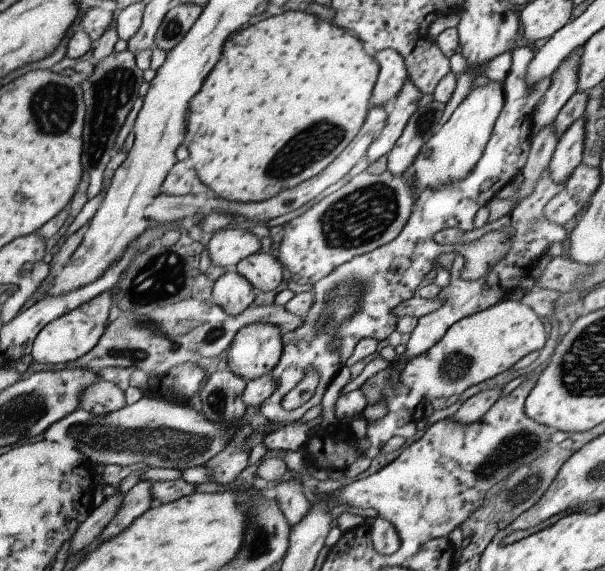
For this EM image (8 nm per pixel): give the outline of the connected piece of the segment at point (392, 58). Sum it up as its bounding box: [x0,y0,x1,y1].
[369,49,407,107]

